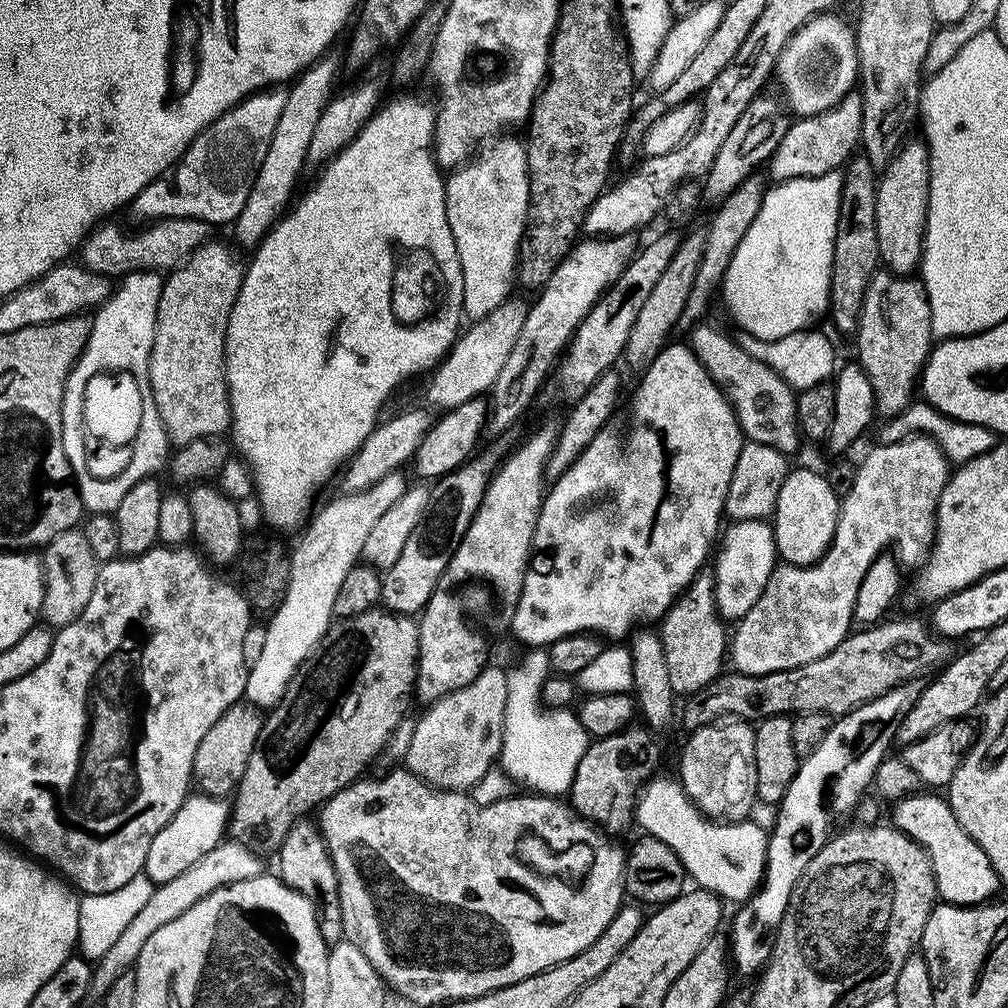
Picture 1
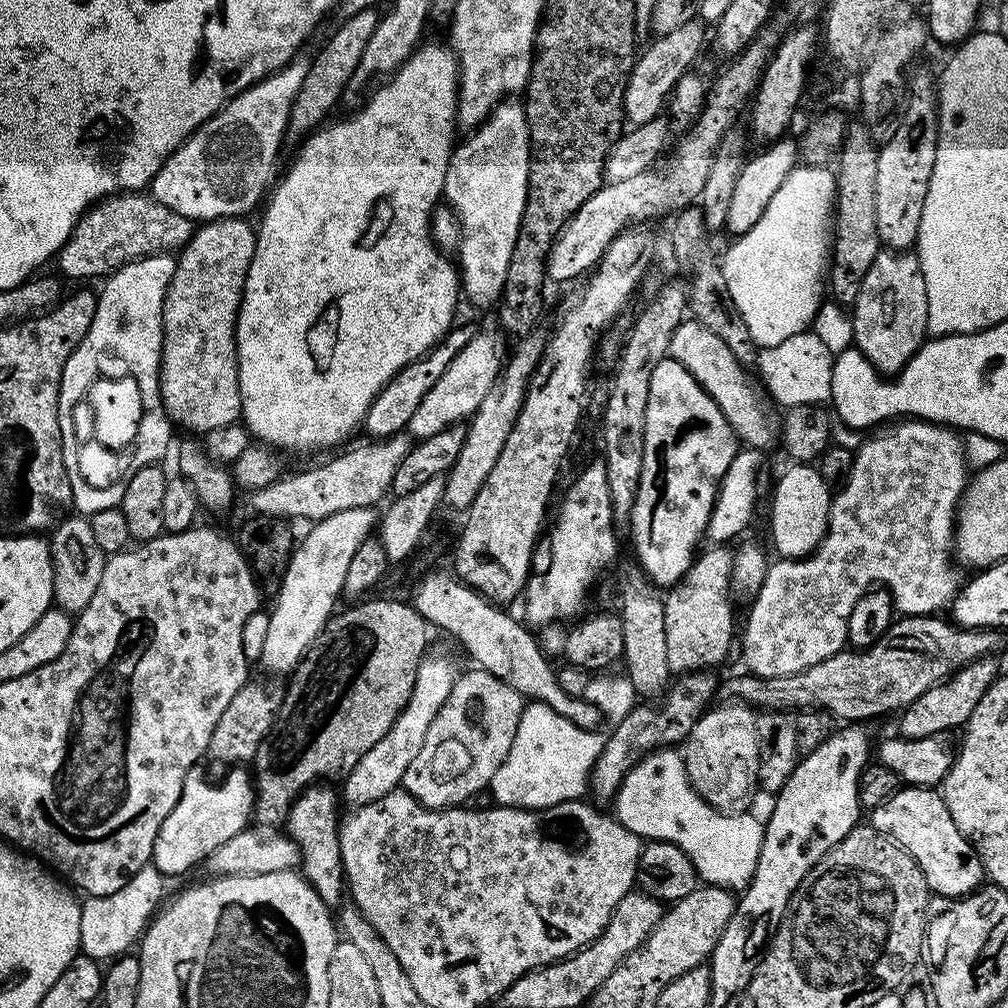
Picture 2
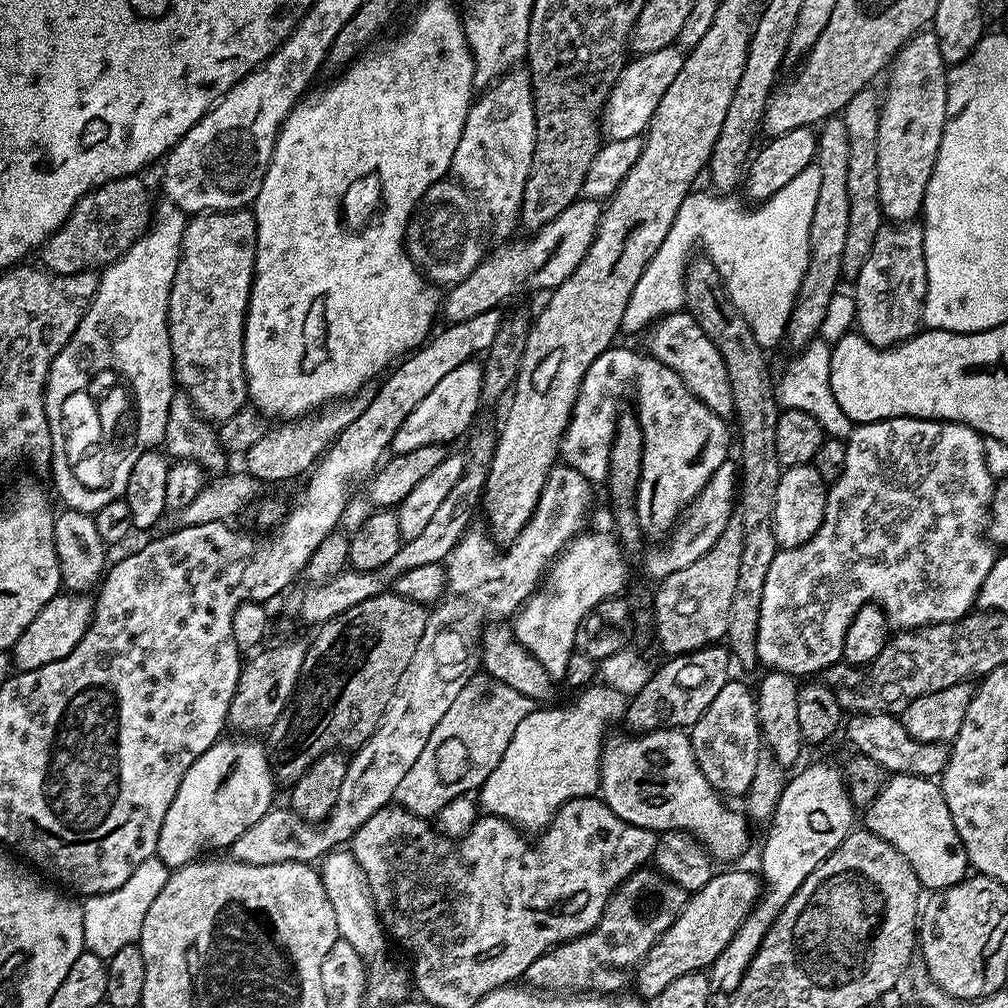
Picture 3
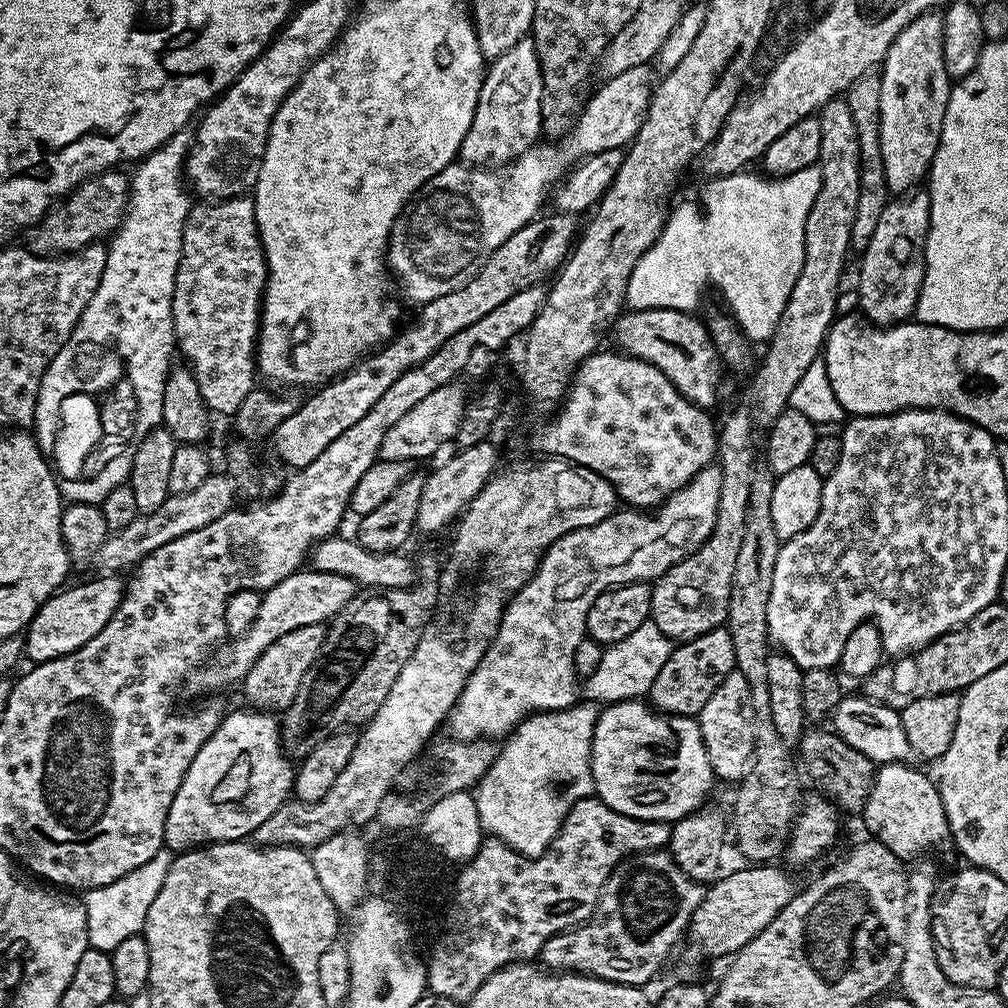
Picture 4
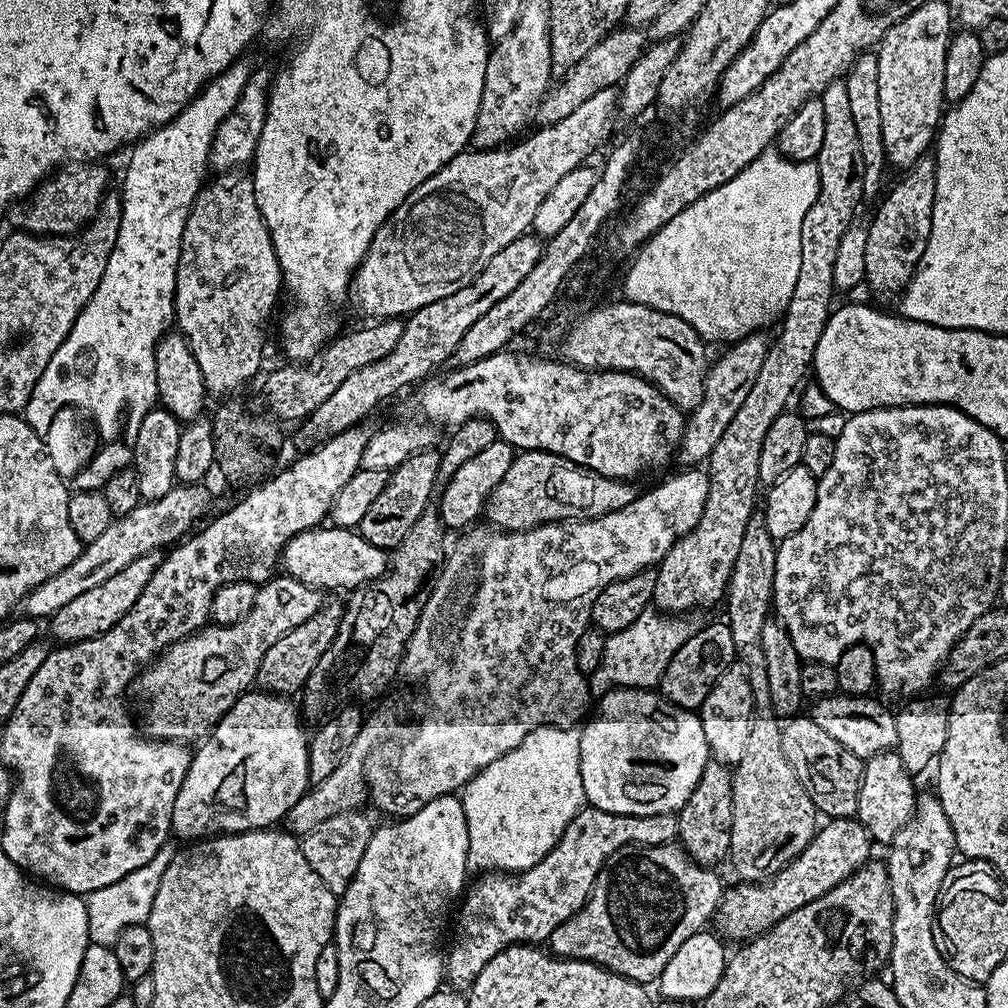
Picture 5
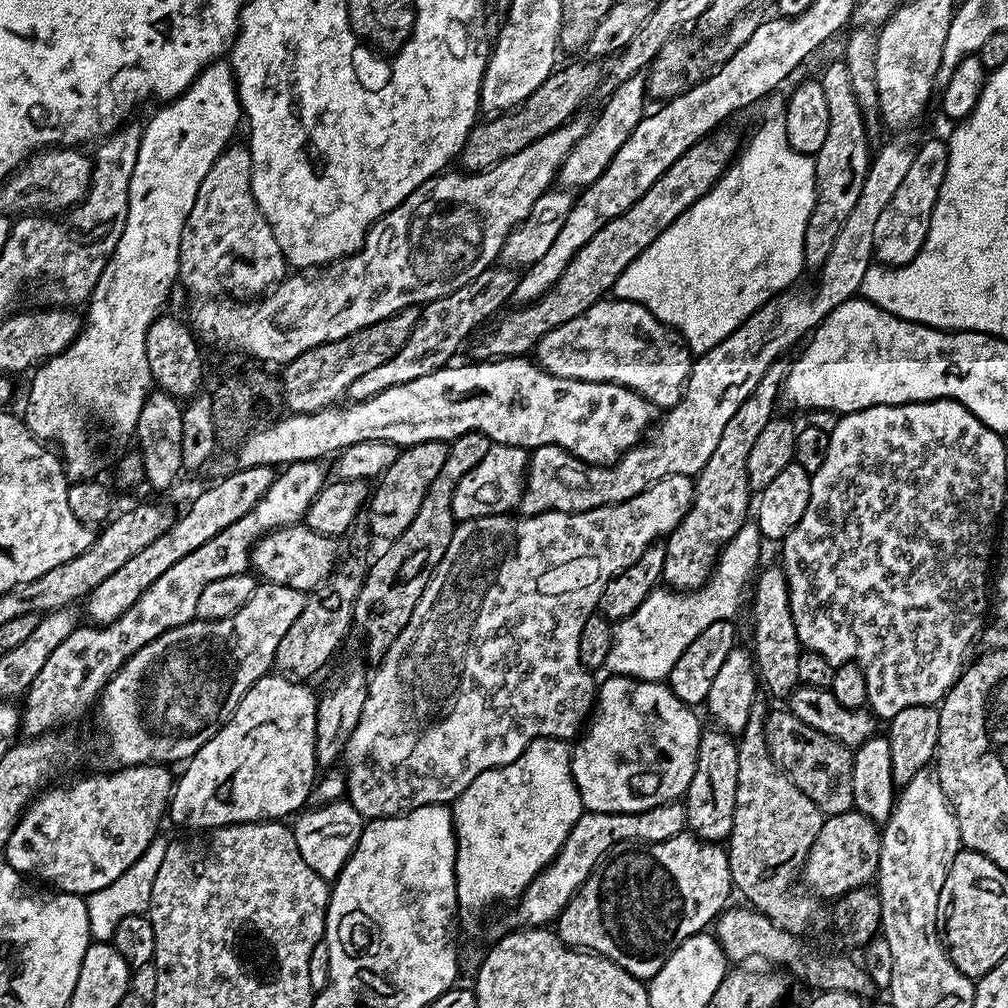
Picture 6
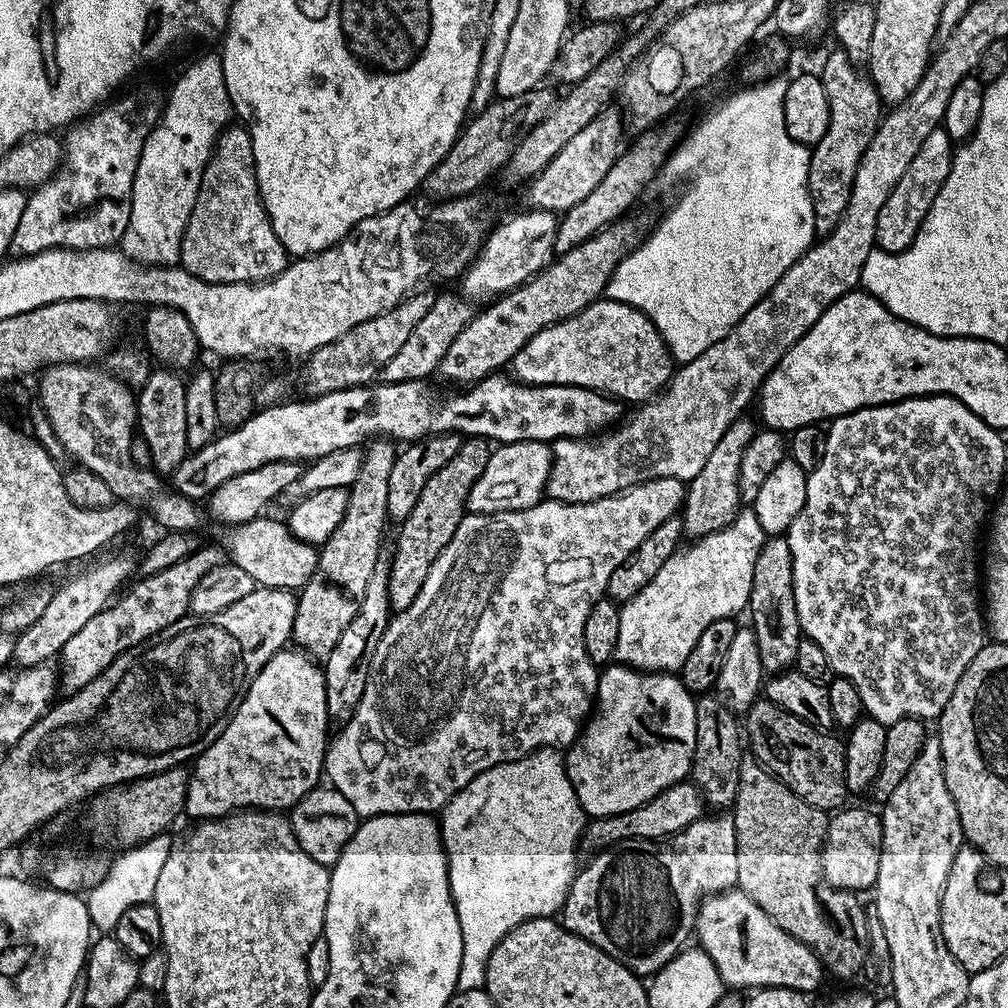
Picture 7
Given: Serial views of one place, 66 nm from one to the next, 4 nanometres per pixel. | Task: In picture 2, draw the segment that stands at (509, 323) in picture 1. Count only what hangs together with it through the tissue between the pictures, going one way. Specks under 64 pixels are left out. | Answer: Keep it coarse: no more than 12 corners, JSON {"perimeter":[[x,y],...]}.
{"perimeter":[[477,331],[414,410],[423,438],[467,421],[500,375],[499,338]]}

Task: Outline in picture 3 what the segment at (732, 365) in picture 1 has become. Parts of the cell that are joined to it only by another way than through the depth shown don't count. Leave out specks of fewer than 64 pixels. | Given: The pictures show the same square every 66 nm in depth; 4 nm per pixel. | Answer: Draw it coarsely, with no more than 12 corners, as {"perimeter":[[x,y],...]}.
{"perimeter":[[686,310],[651,329],[651,355],[731,417],[726,362]]}

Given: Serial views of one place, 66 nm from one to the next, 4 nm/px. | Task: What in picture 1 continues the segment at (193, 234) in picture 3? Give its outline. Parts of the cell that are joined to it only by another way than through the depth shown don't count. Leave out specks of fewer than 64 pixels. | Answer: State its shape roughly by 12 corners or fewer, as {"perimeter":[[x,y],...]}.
{"perimeter":[[246,264],[167,273],[148,377],[176,446],[232,423],[224,347]]}

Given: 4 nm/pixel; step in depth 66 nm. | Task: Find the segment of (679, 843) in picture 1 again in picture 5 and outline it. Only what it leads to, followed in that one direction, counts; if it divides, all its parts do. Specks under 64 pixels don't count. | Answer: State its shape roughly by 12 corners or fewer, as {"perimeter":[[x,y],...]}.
{"perimeter":[[616,688],[580,732],[585,801],[679,813],[710,759],[699,715]]}

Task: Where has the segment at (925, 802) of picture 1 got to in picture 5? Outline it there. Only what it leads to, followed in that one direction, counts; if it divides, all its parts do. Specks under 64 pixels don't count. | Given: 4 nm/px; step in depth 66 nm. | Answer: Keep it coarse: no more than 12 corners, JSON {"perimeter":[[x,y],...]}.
{"perimeter":[[895,751],[867,757],[855,819],[877,845],[911,822],[918,791]]}

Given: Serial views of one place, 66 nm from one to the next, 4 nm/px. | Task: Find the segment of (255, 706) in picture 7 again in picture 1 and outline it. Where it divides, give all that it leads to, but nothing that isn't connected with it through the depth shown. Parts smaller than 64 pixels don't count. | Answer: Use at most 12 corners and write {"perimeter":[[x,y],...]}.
{"perimeter":[[189,795],[154,834],[143,875],[178,878],[225,839],[227,799]]}

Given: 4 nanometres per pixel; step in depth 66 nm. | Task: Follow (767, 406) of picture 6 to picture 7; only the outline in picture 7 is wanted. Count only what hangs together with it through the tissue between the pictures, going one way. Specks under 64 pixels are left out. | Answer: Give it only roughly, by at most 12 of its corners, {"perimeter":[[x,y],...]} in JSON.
{"perimeter":[[735,420],[687,481],[685,537],[722,530],[742,511],[742,450],[758,431]]}

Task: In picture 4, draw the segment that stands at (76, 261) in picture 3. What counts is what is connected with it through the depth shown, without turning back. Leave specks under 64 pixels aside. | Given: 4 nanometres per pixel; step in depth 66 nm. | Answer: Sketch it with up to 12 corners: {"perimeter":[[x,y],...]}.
{"perimeter":[[91,176],[23,233],[59,257],[107,241],[128,211],[130,176]]}

